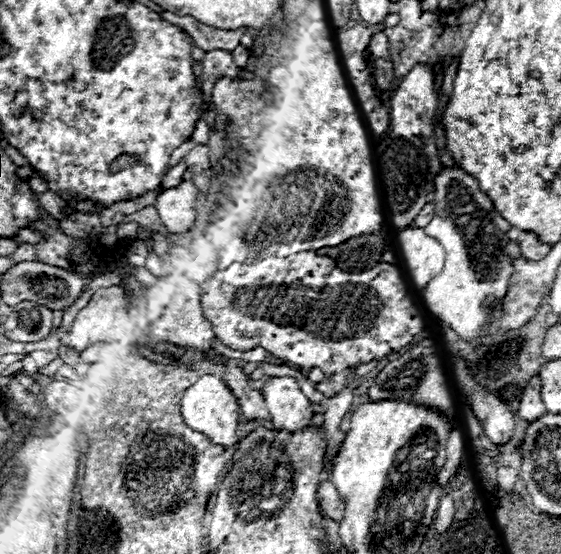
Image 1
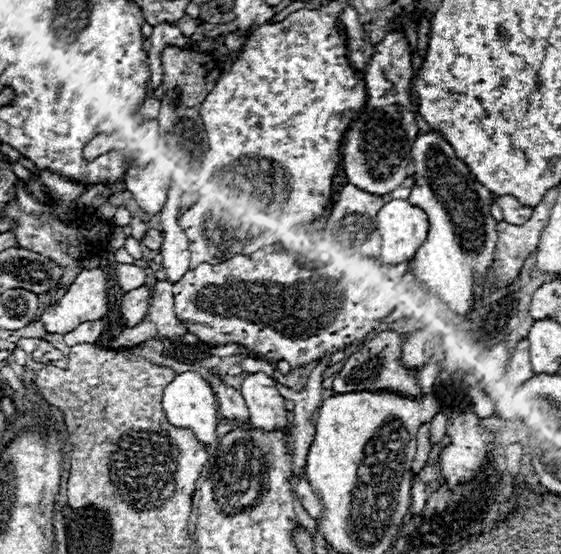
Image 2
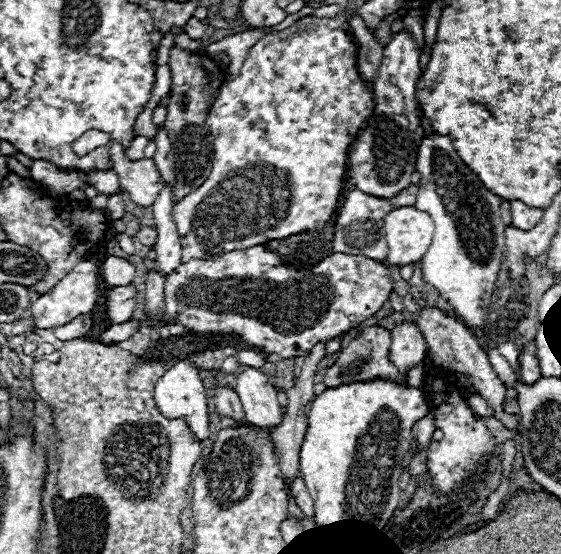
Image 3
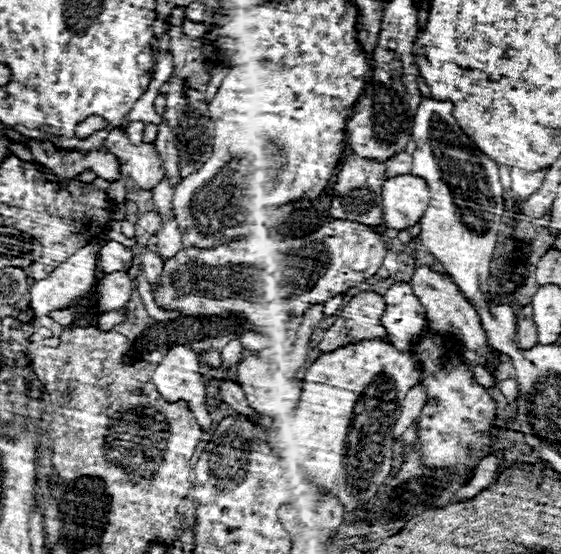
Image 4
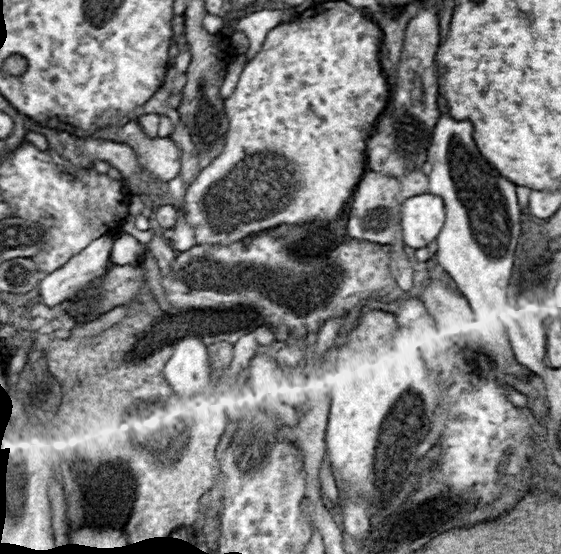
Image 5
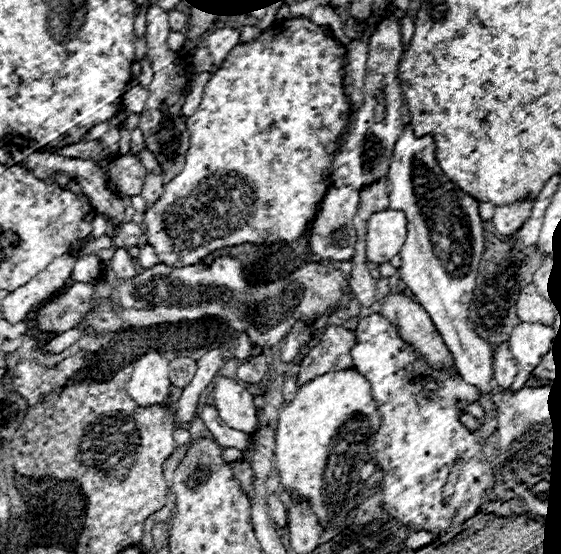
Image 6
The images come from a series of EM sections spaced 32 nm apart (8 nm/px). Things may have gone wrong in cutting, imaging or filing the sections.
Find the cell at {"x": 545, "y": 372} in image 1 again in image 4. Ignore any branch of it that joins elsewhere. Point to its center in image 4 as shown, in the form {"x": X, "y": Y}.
{"x": 553, "y": 309}

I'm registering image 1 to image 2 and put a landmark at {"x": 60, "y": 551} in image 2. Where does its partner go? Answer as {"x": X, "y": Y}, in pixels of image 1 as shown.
{"x": 71, "y": 547}

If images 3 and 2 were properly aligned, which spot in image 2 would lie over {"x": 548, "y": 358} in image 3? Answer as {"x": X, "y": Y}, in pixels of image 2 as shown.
{"x": 540, "y": 353}

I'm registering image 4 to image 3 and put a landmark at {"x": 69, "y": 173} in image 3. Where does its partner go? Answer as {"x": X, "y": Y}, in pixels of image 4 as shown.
{"x": 70, "y": 158}

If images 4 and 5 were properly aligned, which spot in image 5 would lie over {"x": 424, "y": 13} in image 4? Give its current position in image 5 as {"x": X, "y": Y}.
{"x": 446, "y": 34}

